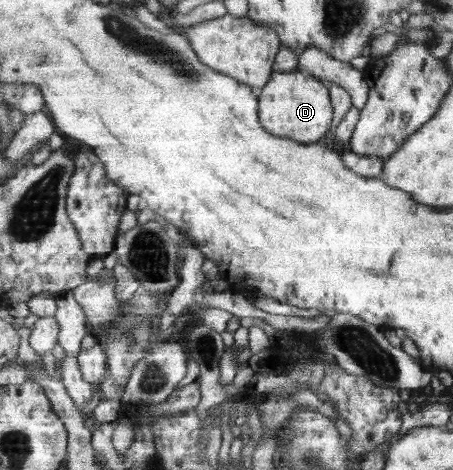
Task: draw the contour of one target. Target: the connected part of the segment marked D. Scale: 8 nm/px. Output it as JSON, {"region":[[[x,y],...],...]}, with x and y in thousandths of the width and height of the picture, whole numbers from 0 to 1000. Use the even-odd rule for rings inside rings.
{"region":[[[669,149],[642,155],[603,155],[592,179],[572,200],[572,243],[576,262],[596,285],[623,294],[645,294],[671,306],[711,302],[728,277],[737,230],[728,217],[728,191],[706,168]]]}

